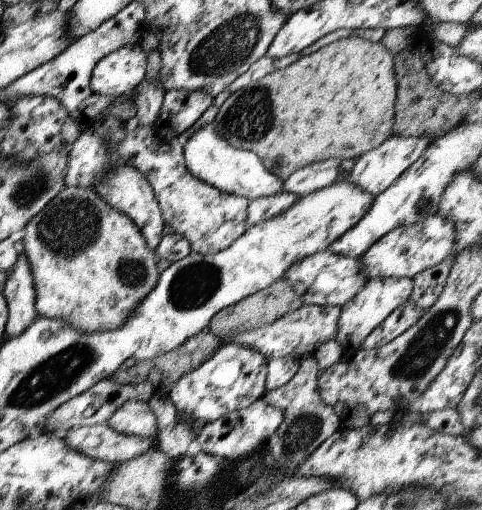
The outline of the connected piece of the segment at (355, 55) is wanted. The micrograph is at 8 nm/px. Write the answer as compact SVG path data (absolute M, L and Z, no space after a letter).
M348 37L340 39L323 46L312 54L300 57L296 62L289 64L286 68L275 70L260 80L250 81L245 87L229 94L228 98L218 104L218 114L212 125L215 131L234 148L255 152L263 162L268 172L279 176L282 181L290 178L290 175L302 167L326 158L357 159L369 150L380 146L389 135L393 135L392 125L394 124L395 100L397 97L397 80L395 77L395 66L393 54L380 41L372 42L360 37Z

